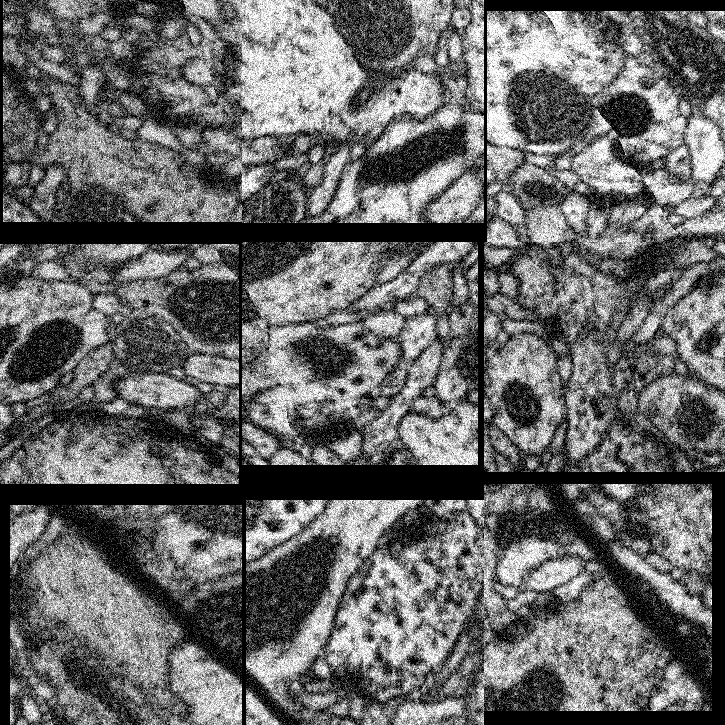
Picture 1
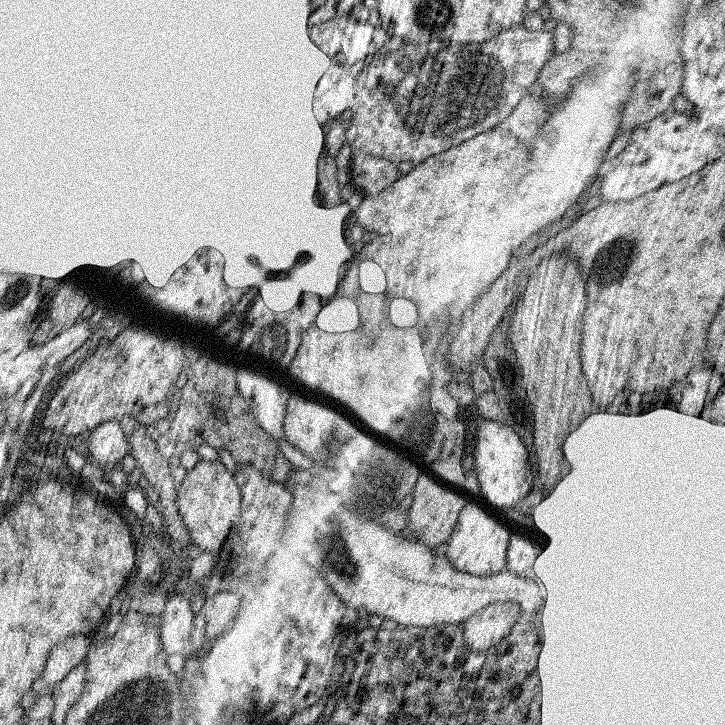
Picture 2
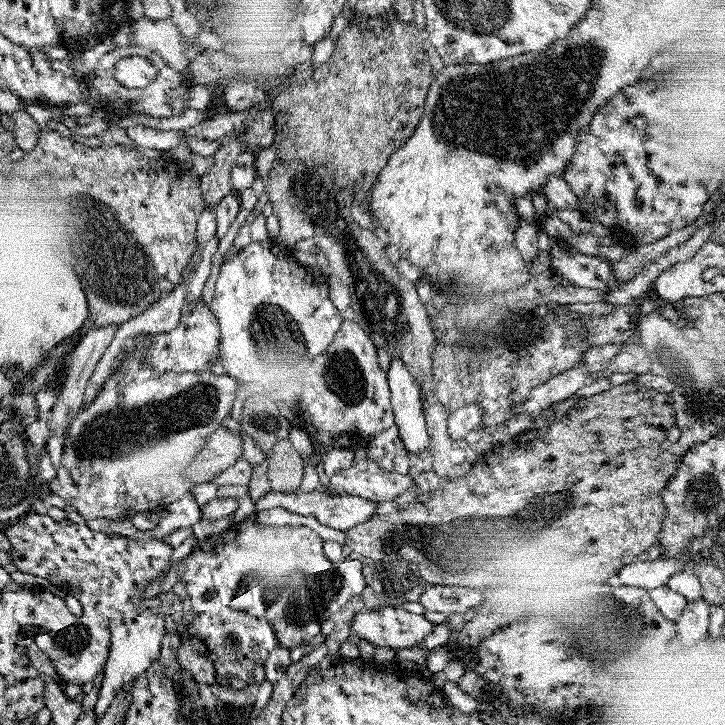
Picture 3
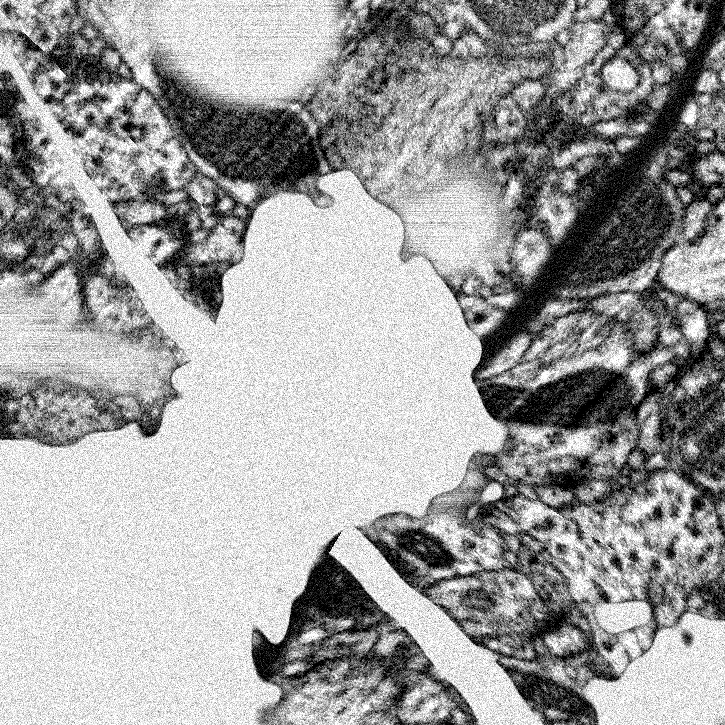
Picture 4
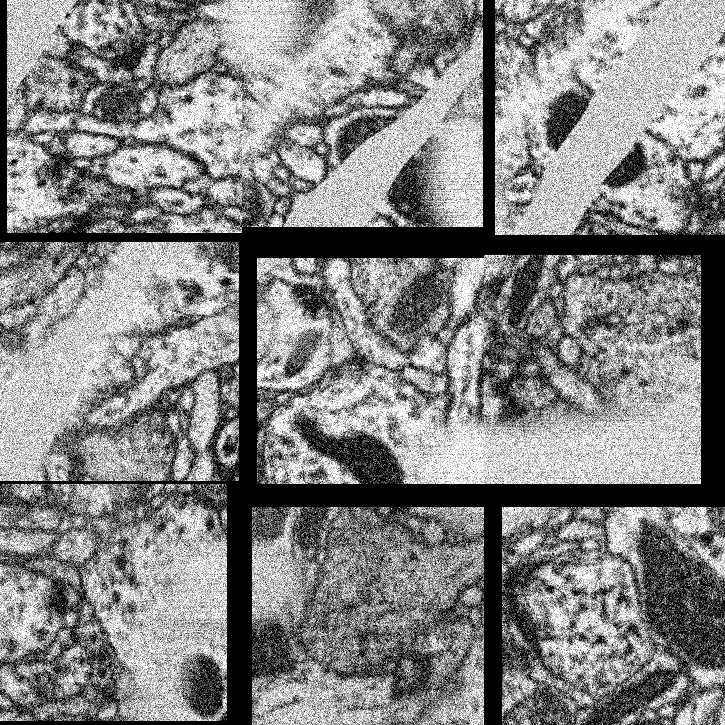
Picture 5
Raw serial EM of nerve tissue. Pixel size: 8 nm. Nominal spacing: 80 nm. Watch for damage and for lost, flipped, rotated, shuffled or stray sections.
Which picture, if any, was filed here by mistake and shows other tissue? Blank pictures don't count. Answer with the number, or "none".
2

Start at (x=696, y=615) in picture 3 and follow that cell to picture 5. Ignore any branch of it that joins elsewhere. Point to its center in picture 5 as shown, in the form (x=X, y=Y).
(x=304, y=164)

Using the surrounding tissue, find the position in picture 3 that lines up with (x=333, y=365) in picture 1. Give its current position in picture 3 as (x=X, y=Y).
(x=618, y=635)

